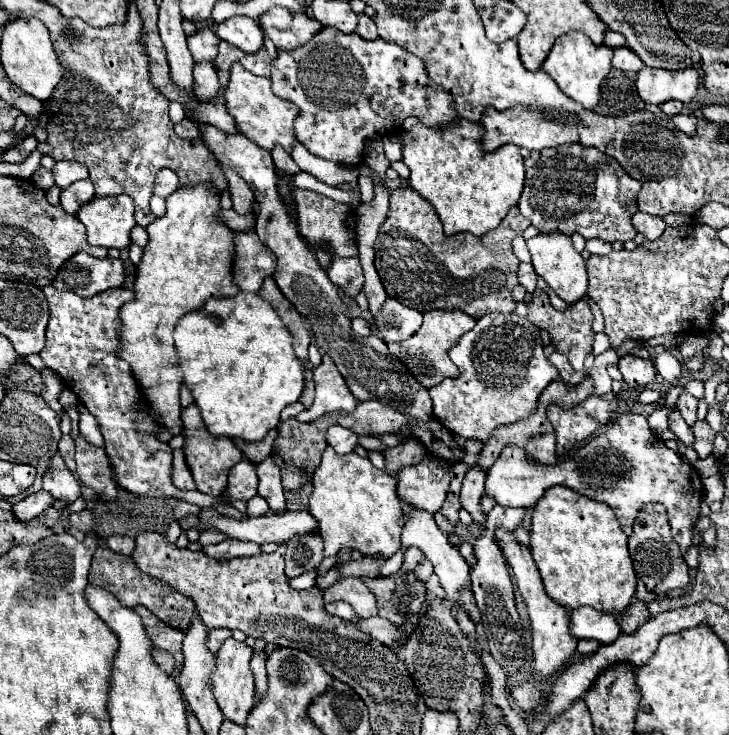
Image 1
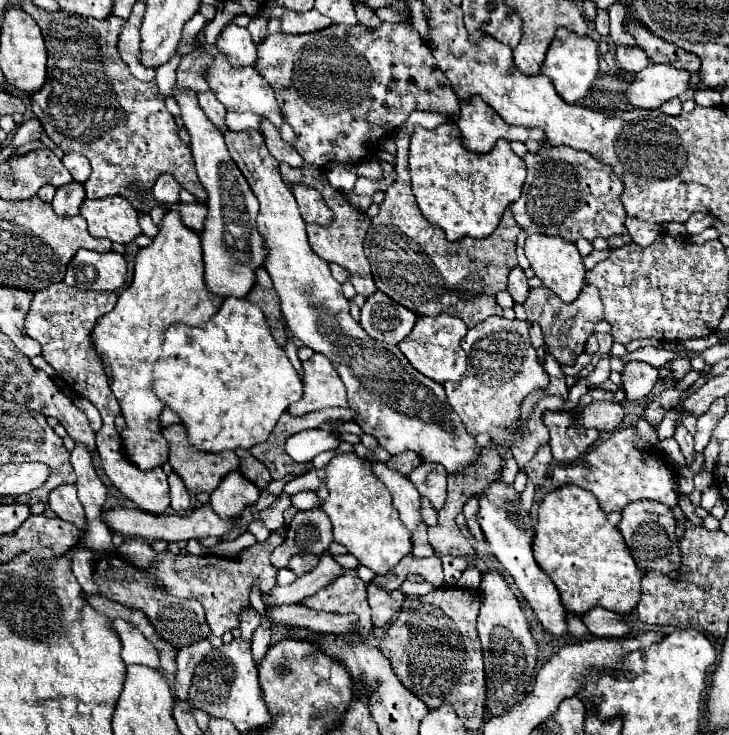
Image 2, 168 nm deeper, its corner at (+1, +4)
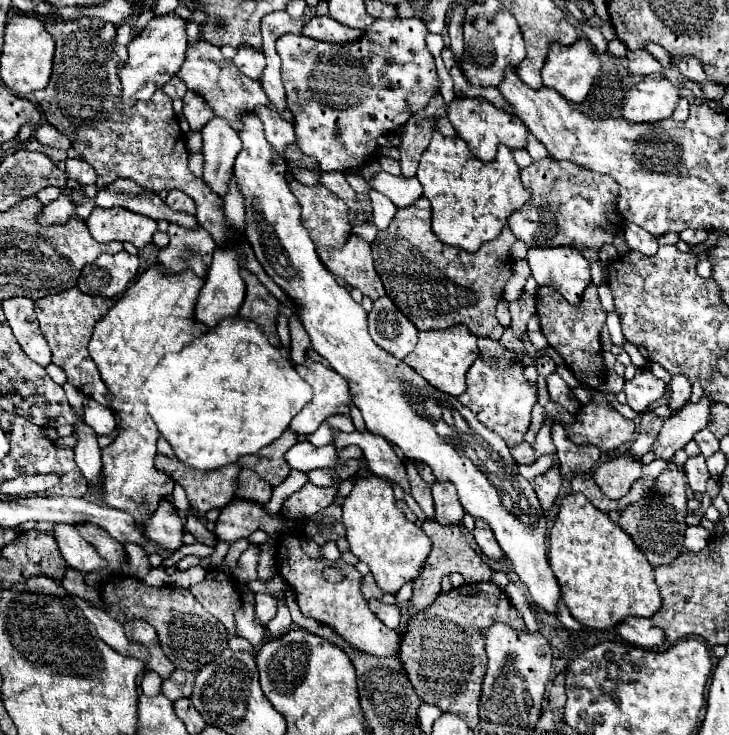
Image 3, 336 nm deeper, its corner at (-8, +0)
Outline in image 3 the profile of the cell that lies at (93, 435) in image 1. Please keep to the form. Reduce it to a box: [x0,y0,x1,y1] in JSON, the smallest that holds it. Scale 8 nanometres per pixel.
[84,398,116,434]

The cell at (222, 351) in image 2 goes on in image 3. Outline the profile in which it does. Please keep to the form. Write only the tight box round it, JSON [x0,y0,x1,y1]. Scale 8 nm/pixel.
[144,318,312,470]

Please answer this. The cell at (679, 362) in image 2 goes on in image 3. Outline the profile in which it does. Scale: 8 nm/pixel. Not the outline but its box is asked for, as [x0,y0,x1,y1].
[668,376,690,412]

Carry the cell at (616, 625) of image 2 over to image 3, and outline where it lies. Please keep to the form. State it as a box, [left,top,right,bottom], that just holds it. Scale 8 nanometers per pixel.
[618,618,666,650]

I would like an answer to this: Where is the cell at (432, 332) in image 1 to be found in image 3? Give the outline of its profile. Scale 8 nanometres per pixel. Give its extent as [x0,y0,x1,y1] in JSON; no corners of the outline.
[404,326,478,396]

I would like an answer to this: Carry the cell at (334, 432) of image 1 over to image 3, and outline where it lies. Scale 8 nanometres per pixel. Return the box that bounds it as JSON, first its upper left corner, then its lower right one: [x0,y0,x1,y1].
[284,442,336,472]

